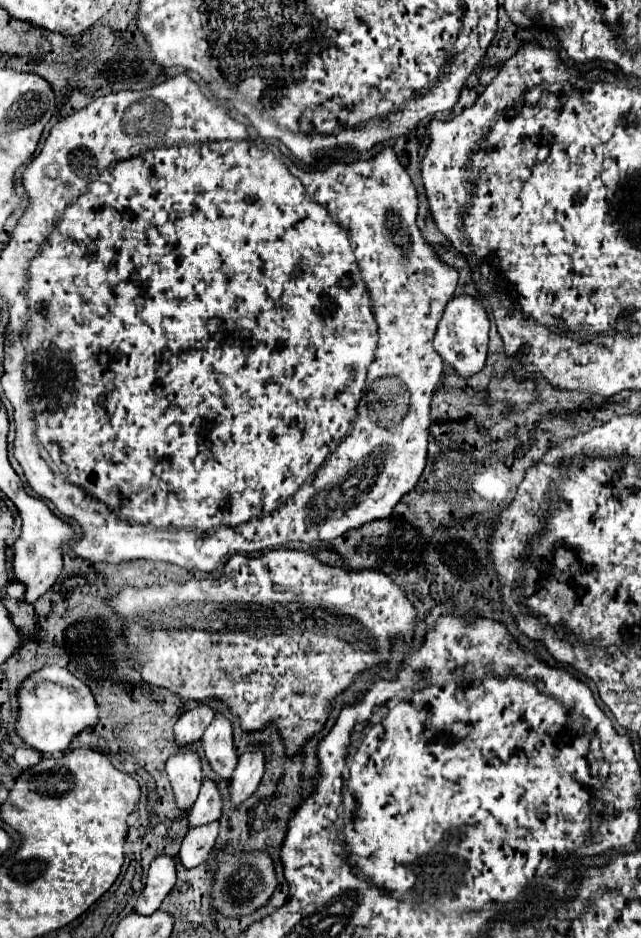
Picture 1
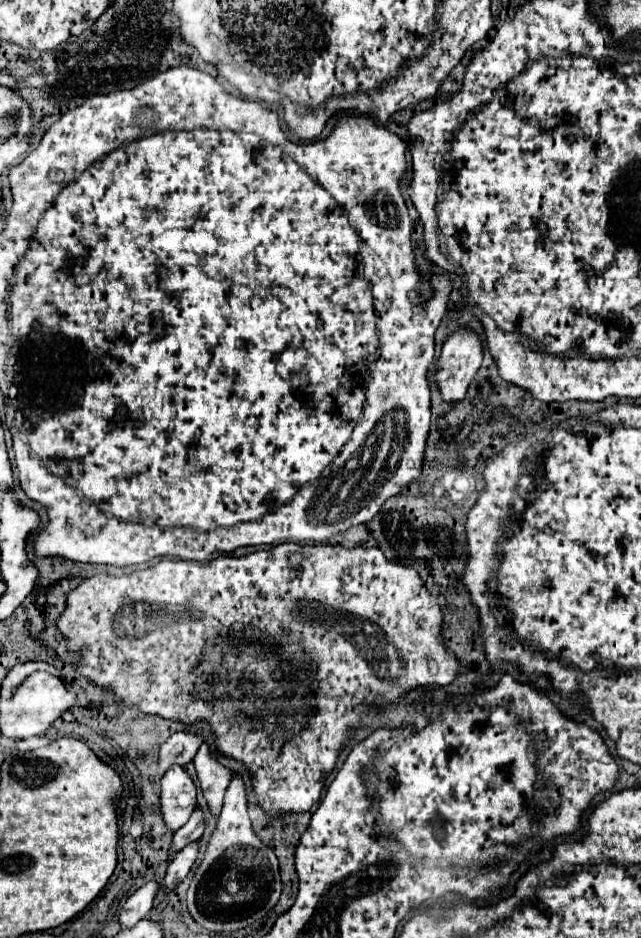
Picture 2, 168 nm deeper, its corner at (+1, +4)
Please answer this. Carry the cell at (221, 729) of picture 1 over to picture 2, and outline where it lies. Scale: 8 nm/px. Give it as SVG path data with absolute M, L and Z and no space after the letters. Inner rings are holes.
M207 745L199 747L193 763L195 763L195 773L197 773L199 785L203 789L203 797L207 801L207 807L213 815L219 815L219 811L223 807L225 789L227 789L233 775L215 757L211 757Z

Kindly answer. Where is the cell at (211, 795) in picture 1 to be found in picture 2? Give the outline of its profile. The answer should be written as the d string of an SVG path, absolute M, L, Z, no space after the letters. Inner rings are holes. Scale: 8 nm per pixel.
M195 809L191 819L183 825L183 829L179 829L171 841L171 847L169 847L169 855L173 857L175 853L179 853L183 847L187 847L189 843L193 841L199 841L201 835L203 835L203 829L205 829L205 821L203 821L203 811L201 809Z

